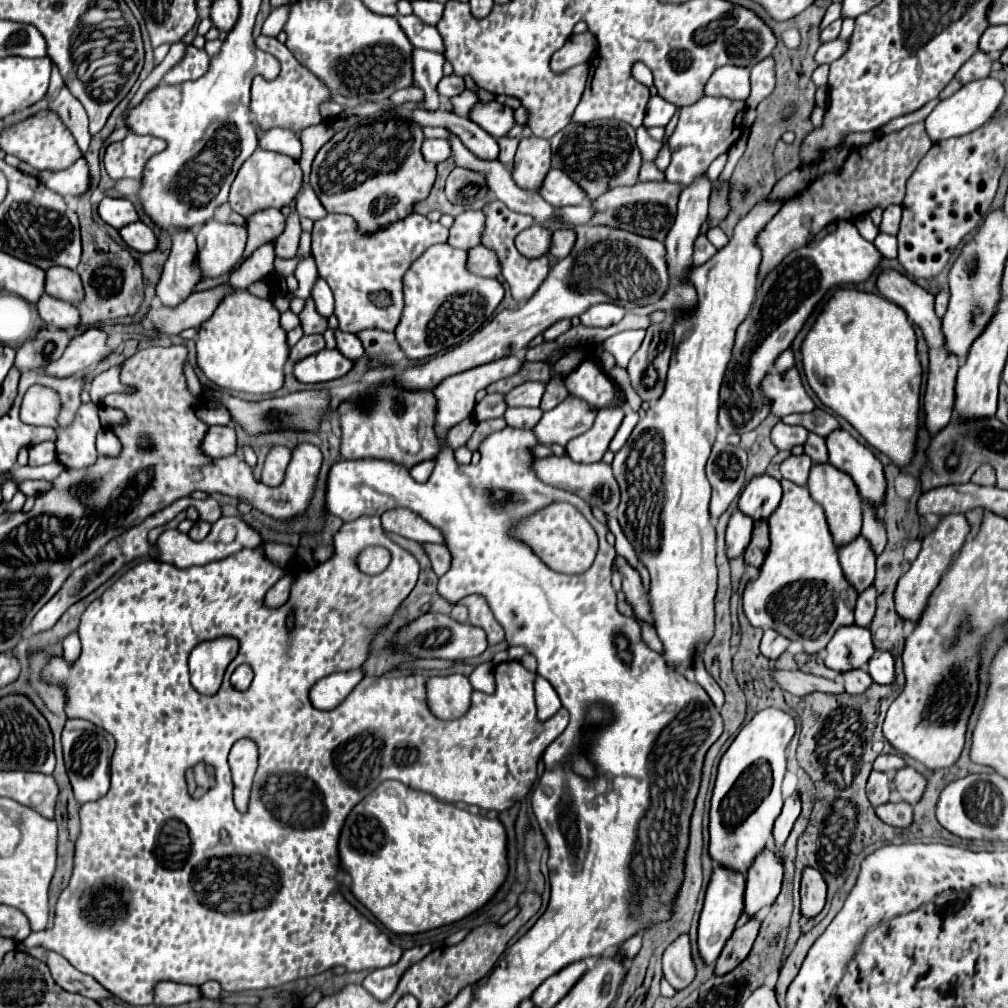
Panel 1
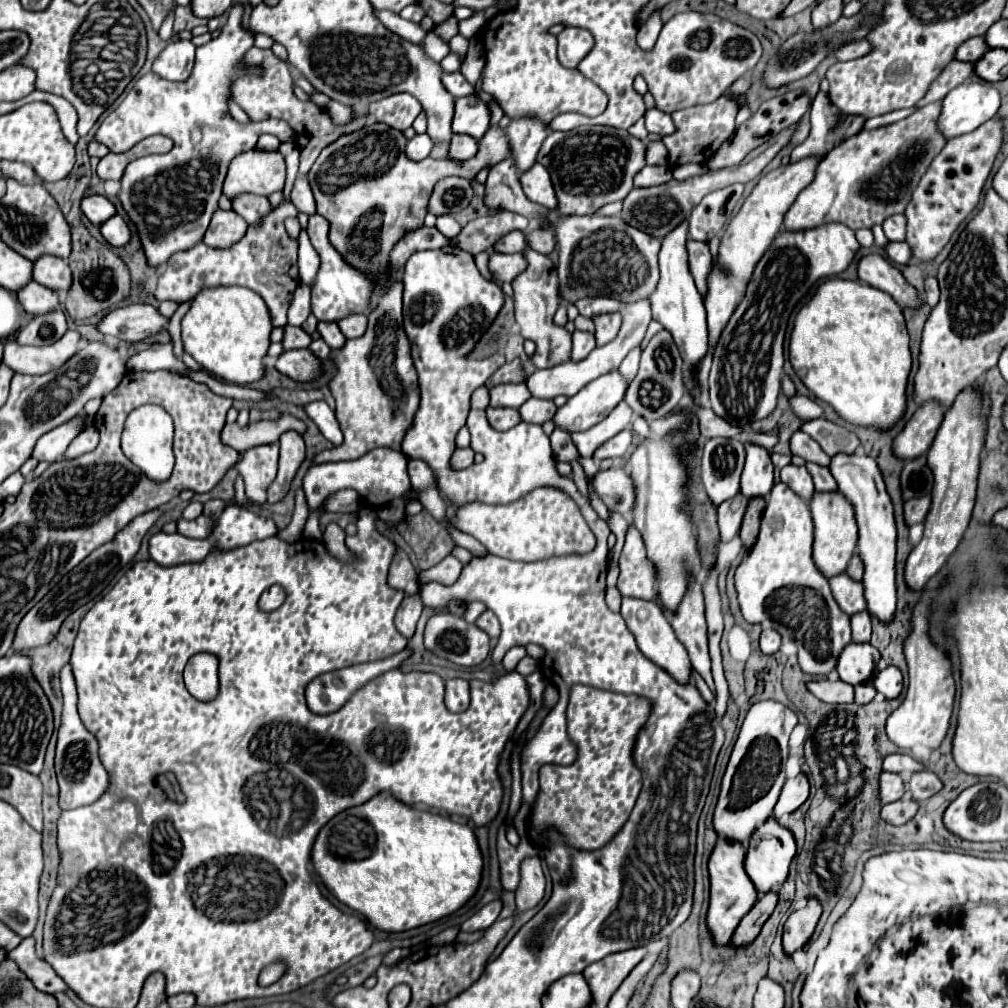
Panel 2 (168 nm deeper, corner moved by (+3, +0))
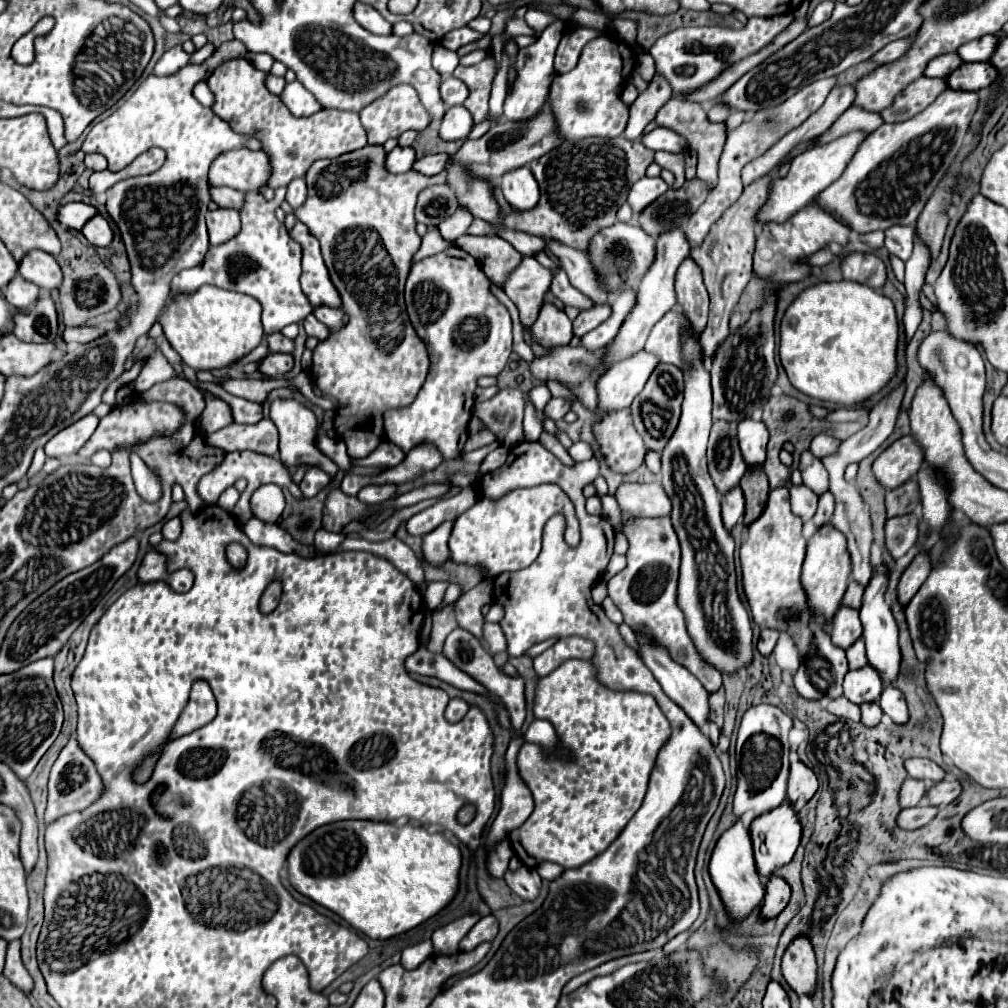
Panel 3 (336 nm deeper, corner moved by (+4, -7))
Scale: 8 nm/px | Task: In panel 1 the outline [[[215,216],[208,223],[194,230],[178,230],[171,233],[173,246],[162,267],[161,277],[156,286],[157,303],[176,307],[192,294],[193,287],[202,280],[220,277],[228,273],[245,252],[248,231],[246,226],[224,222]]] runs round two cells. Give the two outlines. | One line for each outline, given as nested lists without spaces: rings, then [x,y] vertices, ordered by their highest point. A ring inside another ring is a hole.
[[[215,216],[195,230],[202,280],[228,273],[245,252],[246,226],[217,220]]]
[[[178,230],[171,233],[173,246],[162,267],[156,286],[157,303],[176,307],[192,294],[193,287],[202,281],[198,261],[198,246],[194,230]]]

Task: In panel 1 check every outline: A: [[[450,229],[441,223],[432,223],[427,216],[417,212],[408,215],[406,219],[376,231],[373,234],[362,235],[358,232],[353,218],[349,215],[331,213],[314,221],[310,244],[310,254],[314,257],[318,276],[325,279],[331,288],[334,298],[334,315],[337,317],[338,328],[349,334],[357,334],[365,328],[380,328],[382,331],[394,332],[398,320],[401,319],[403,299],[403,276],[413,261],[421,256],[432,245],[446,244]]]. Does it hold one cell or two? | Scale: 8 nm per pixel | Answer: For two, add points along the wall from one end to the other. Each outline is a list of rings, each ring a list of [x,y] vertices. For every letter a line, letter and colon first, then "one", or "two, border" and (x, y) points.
A: one

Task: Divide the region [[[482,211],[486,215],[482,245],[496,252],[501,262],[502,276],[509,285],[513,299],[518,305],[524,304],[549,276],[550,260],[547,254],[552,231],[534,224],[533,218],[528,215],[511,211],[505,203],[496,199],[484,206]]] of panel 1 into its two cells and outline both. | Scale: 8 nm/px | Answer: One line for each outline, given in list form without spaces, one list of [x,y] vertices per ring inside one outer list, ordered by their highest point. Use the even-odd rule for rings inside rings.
[[[496,199],[484,206],[482,211],[485,212],[486,215],[482,245],[496,252],[501,262],[502,276],[505,277],[504,279],[509,285],[513,299],[518,305],[524,304],[524,302],[535,295],[535,292],[539,290],[539,286],[550,273],[550,260],[547,254],[537,258],[527,258],[521,255],[515,248],[514,240],[516,234],[534,225],[534,220],[528,215],[522,215],[522,213],[511,211],[505,203]]]
[[[539,224],[531,225],[516,234],[515,248],[527,258],[541,257],[549,252],[551,234],[552,231]]]

